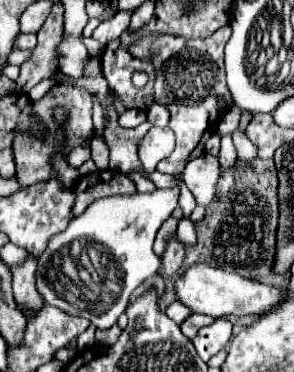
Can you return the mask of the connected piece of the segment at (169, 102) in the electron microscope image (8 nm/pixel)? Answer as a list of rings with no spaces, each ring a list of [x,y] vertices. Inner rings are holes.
[[[227,25],[227,29],[219,29],[219,33],[211,35],[211,39],[207,41],[159,35],[141,39],[129,48],[136,58],[138,55],[149,55],[149,51],[153,51],[153,65],[159,71],[159,81],[155,81],[155,101],[163,101],[171,109],[169,127],[177,137],[177,145],[173,153],[157,165],[161,173],[181,175],[185,165],[203,153],[201,145],[205,137],[213,131],[215,121],[219,121],[219,101],[229,101],[223,67],[223,47],[229,41],[229,35],[231,29]],[[205,63],[207,71],[199,71],[205,69]]]

